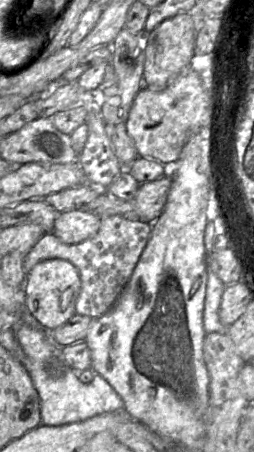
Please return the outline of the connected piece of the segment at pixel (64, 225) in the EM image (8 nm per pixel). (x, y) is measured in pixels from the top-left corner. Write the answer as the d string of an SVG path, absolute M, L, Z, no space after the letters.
M64 211L57 216L52 233L66 244L78 244L96 235L101 217L90 211Z

